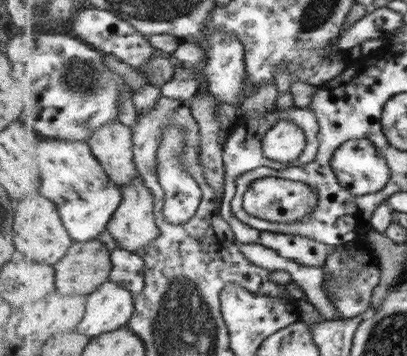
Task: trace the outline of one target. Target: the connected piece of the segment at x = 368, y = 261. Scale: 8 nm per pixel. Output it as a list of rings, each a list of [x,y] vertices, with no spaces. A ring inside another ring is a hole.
[[[366,244],[360,247],[362,249],[358,249],[357,253],[345,253],[342,249],[339,249],[341,246],[331,247],[323,267],[326,273],[323,286],[342,319],[356,318],[367,312],[372,306],[372,296],[374,296],[372,292],[380,284],[380,276],[382,276],[380,258],[372,253]],[[347,278],[353,278],[350,284],[343,283],[343,280],[347,280]]]

